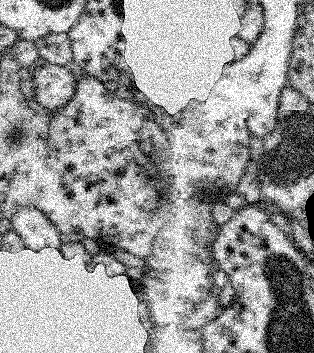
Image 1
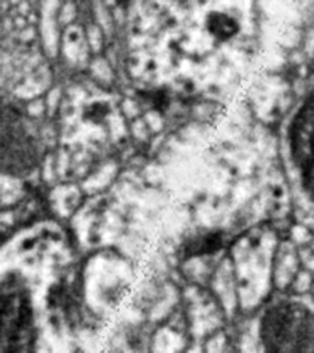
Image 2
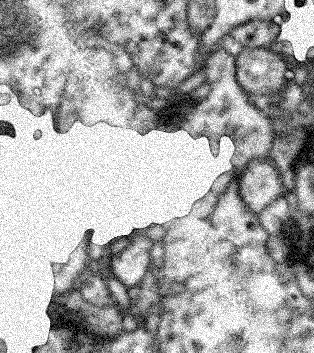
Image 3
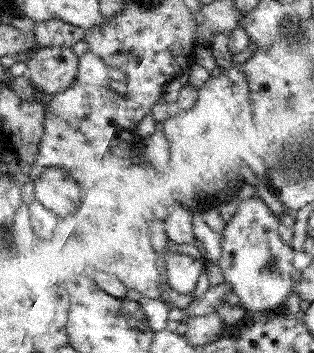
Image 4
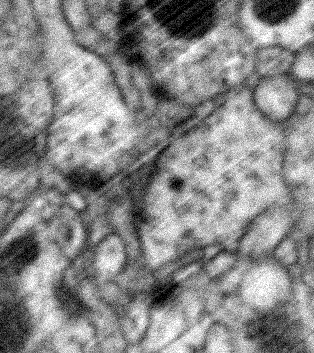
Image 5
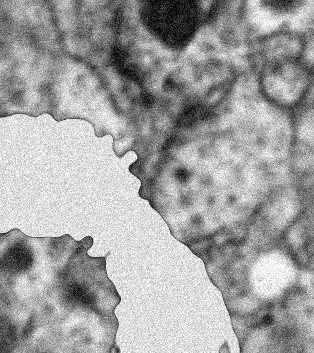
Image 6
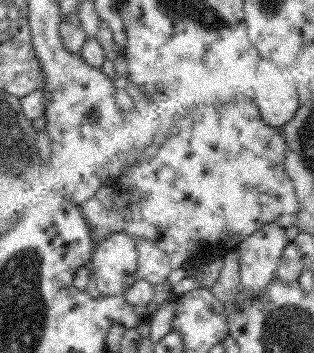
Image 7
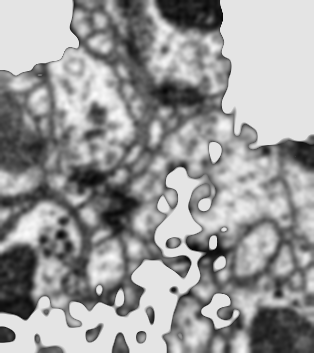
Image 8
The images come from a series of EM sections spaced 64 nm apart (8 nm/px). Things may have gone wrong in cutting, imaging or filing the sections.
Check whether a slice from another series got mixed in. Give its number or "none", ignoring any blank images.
none

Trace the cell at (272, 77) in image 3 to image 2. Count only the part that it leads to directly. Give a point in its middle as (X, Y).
(272, 99)

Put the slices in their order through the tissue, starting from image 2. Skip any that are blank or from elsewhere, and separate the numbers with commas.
2, 7, 8, 1, 5, 6, 4, 3

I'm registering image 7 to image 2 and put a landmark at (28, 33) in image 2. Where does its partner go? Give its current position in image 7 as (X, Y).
(25, 28)

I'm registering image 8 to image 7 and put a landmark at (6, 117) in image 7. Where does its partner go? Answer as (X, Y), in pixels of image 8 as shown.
(14, 113)

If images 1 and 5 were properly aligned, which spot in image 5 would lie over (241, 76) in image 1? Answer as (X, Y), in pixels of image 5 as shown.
(87, 67)

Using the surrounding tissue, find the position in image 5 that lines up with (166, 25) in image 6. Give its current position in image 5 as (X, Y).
(173, 14)

